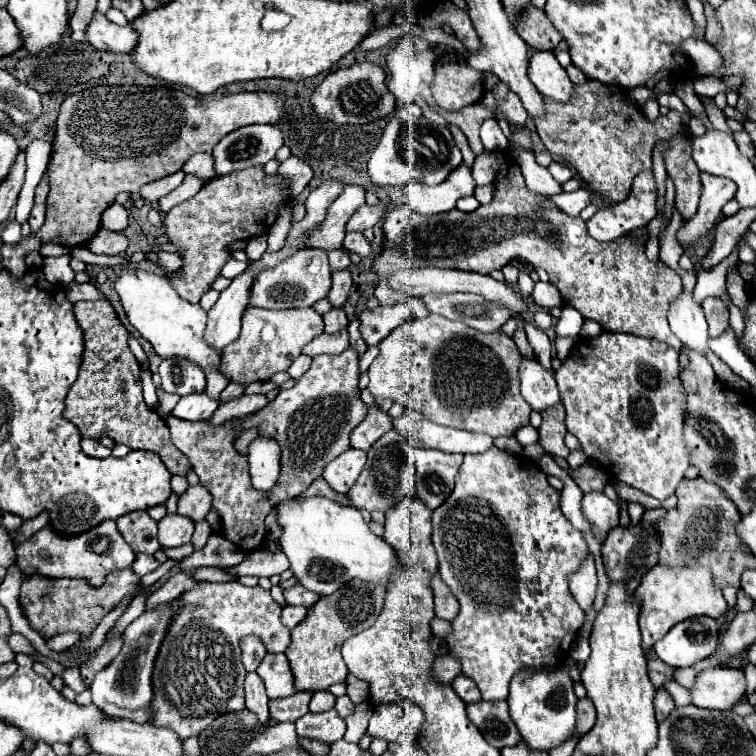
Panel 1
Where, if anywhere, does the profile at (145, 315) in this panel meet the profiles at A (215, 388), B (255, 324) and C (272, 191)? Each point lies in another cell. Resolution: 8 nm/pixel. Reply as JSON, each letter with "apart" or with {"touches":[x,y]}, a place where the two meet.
{"A":{"touches":[215,371]},"B":{"touches":[221,362]},"C":{"touches":[179,294]}}

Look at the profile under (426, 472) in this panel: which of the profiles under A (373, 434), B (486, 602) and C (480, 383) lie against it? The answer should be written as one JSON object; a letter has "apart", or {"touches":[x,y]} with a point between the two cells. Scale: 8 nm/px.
{"A":"apart","B":{"touches":[453,485]},"C":"apart"}

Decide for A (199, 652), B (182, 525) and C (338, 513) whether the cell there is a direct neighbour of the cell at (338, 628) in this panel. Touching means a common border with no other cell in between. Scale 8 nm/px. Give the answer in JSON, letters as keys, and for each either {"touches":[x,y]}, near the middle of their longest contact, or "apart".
{"A":{"touches":[290,641]},"B":"apart","C":{"touches":[351,580]}}

